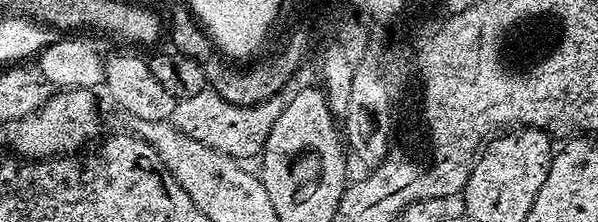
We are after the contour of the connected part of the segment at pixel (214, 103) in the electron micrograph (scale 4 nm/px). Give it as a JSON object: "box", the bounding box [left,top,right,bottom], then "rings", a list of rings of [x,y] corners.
{"box":[171,89,274,161],"rings":[[[205,89],[198,93],[194,105],[177,106],[172,114],[171,124],[188,137],[196,137],[203,145],[212,146],[237,161],[248,161],[251,155],[259,156],[268,140],[268,131],[272,127],[274,107],[271,102],[261,103],[259,107],[239,107],[222,101],[215,91]]]}

